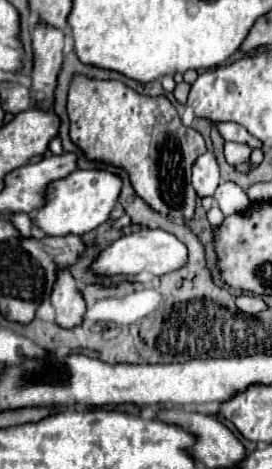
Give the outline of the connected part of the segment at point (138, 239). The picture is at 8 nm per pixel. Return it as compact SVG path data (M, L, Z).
M142 229L136 233L122 235L106 249L102 249L90 265L94 275L138 275L148 271L152 275L166 275L180 269L186 263L186 245L180 243L172 233L162 229Z

